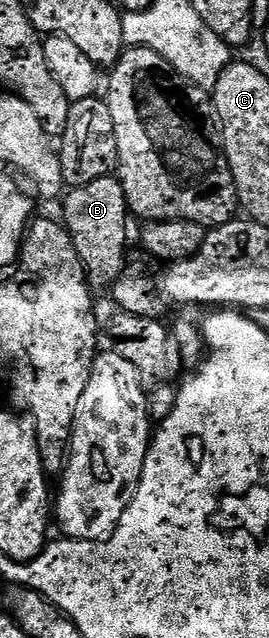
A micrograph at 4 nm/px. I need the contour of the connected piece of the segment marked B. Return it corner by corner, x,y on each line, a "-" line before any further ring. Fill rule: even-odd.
112,175
93,179
93,183
88,185
76,185
66,194
67,202
63,205
62,224
73,239
73,247
83,264
83,270
87,273
90,284
96,290
114,286
115,282
122,276
125,266
123,266
123,255
127,251
127,217
129,210
123,184
119,182
118,176

